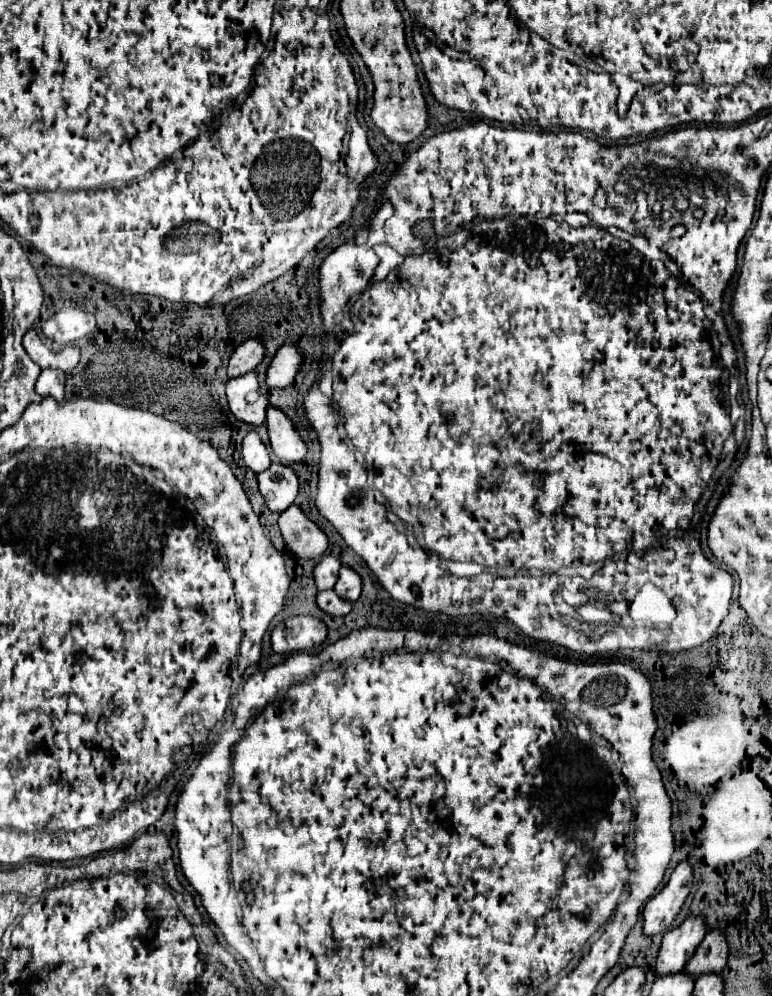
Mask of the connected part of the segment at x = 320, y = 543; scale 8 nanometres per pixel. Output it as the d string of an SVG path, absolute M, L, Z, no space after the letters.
M295 504L279 516L279 528L287 548L299 558L319 558L327 550L327 536Z

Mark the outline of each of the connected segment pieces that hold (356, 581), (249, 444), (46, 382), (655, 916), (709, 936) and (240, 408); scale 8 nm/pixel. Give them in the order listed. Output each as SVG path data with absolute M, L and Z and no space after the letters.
M343 566L341 572L339 572L339 580L337 580L337 584L335 584L335 592L337 592L339 596L343 596L345 600L355 602L355 600L359 598L359 594L361 594L361 586L363 586L361 576L359 576L353 568Z
M249 432L243 438L243 458L245 458L245 464L257 474L263 472L271 464L267 446L263 444L263 440L259 438L257 432Z
M41 370L39 378L37 378L37 394L39 396L51 396L55 400L59 400L59 404L65 402L65 374L59 370Z
M683 860L675 866L669 882L645 904L645 910L643 910L645 936L653 936L669 930L685 898L689 896L691 884L693 884L693 868L689 862Z
M707 932L693 958L687 962L685 972L693 976L701 976L707 972L721 972L727 964L729 948L727 940L723 940L723 932Z
M247 372L227 382L227 398L231 412L247 424L261 426L267 418L269 400L259 392L257 372Z

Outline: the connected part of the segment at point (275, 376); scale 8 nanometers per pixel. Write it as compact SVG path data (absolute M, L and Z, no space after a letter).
M285 344L277 350L269 370L267 370L267 386L269 388L285 388L289 386L297 372L301 370L305 356L295 344Z

